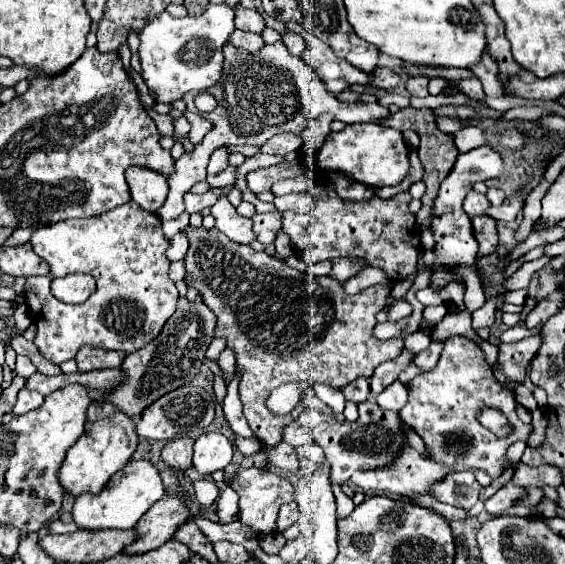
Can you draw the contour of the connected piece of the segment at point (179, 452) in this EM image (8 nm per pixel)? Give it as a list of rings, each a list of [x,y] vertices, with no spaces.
[[[187,436],[167,442],[161,452],[163,462],[175,470],[191,468],[191,456],[193,456],[193,440]]]

